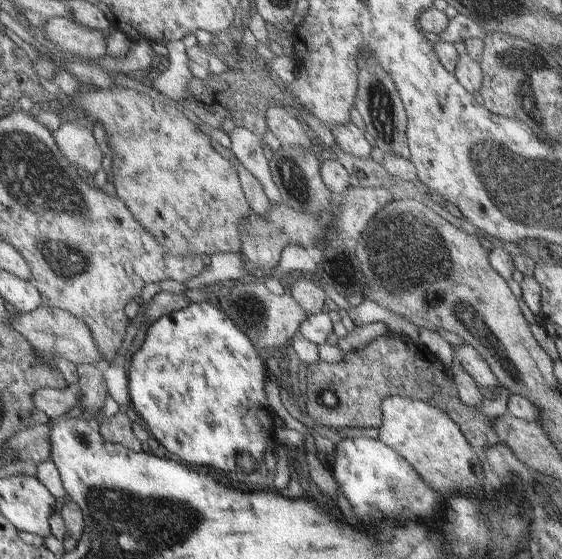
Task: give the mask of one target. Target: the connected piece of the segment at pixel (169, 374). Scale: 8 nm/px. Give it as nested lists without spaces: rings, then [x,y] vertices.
[[[201,300],[179,311],[174,311],[172,314],[158,318],[154,324],[148,327],[144,343],[134,352],[134,355],[130,356],[126,369],[132,406],[134,406],[138,414],[144,418],[146,426],[148,426],[149,434],[152,434],[152,436],[154,436],[172,456],[176,456],[178,460],[188,462],[188,466],[206,466],[206,468],[214,468],[214,470],[218,470],[218,472],[230,474],[230,472],[238,470],[238,462],[236,462],[238,454],[244,454],[244,452],[246,452],[246,454],[250,454],[254,460],[260,460],[260,458],[266,454],[268,440],[272,438],[272,429],[278,425],[274,423],[274,418],[270,418],[266,414],[266,408],[269,408],[269,404],[266,404],[266,392],[264,392],[264,378],[266,378],[266,376],[264,376],[264,362],[262,362],[262,358],[260,358],[256,346],[252,344],[252,340],[250,340],[244,332],[240,332],[240,330],[236,328],[236,324],[224,314],[224,310]]]

